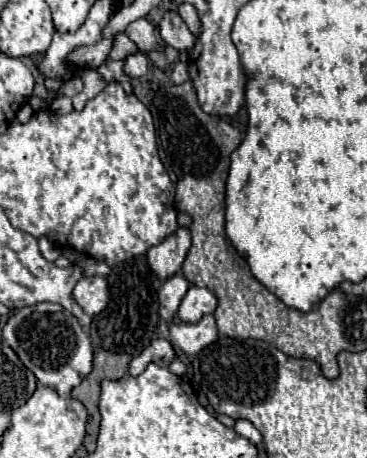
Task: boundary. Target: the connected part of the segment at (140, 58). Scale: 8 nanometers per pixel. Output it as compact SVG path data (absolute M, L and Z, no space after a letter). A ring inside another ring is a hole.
M137 52L129 56L123 64L123 72L127 78L141 78L147 74L147 58L143 52Z

